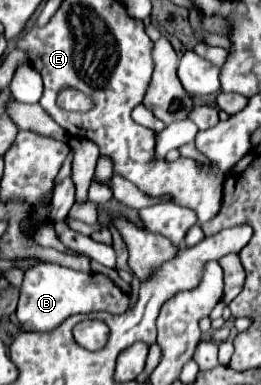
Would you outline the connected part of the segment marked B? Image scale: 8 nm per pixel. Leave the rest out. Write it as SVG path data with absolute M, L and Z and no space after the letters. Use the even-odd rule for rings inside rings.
M38 263L26 271L16 315L24 331L52 331L52 327L60 325L68 315L92 311L124 313L126 309L128 295L122 293L108 277L74 271L58 263Z

